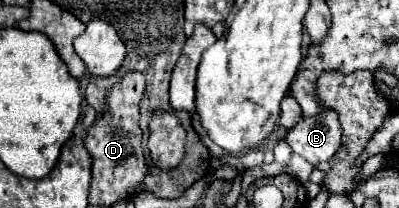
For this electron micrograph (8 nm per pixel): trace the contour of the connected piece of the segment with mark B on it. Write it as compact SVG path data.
M326 111L298 121L298 125L288 131L286 143L296 155L304 157L316 167L318 163L328 161L336 153L342 143L340 135L342 131L336 111Z

